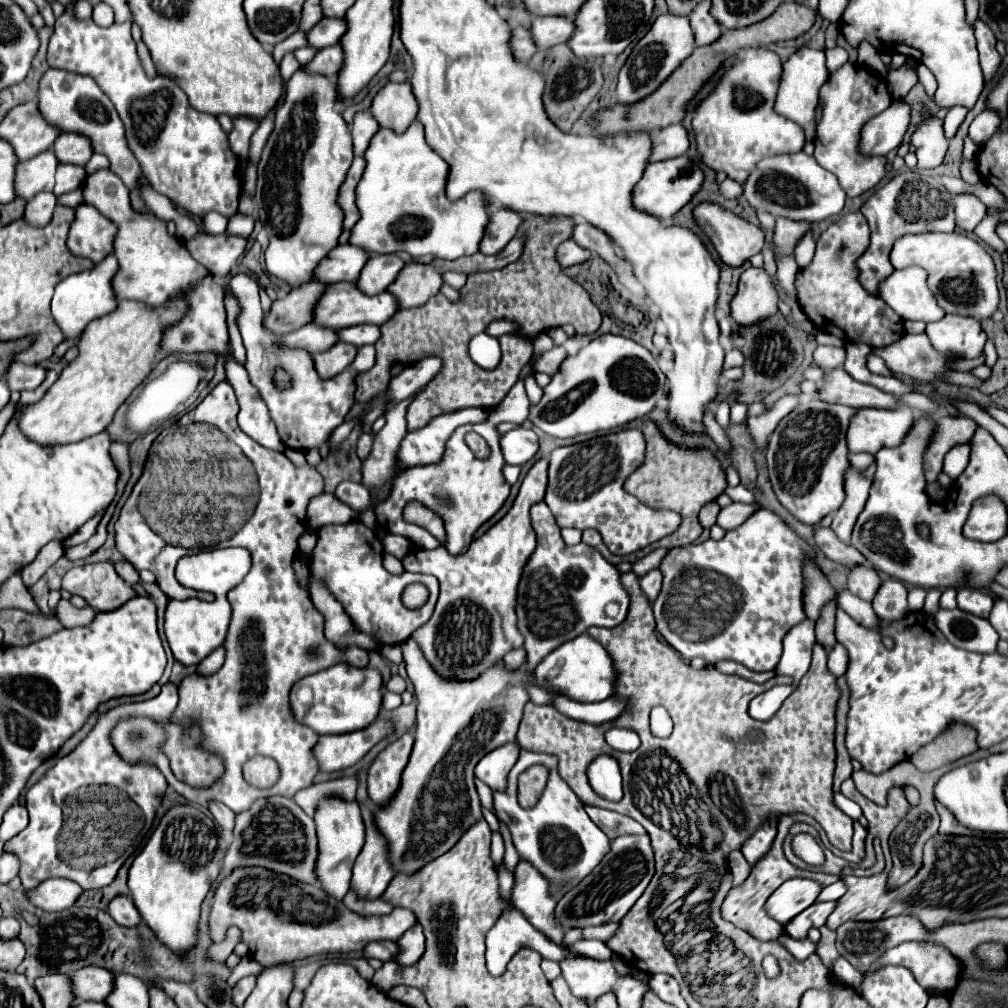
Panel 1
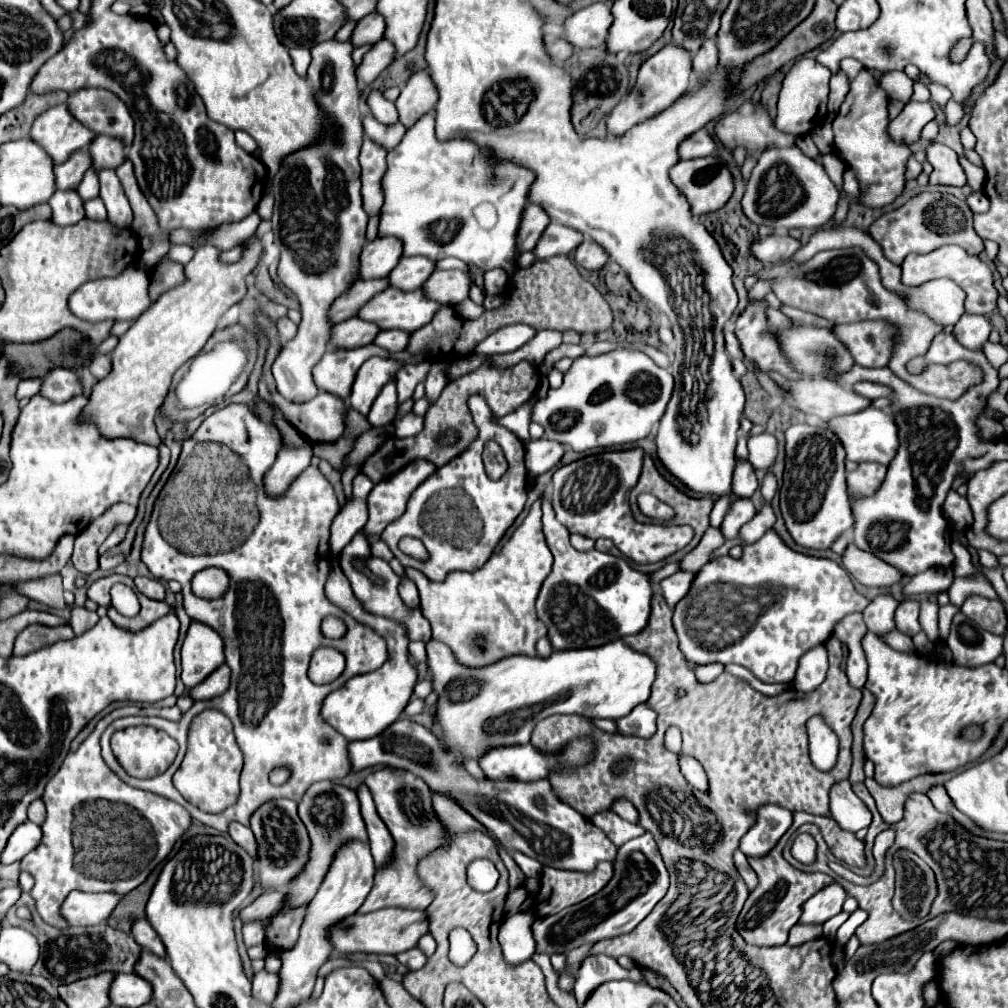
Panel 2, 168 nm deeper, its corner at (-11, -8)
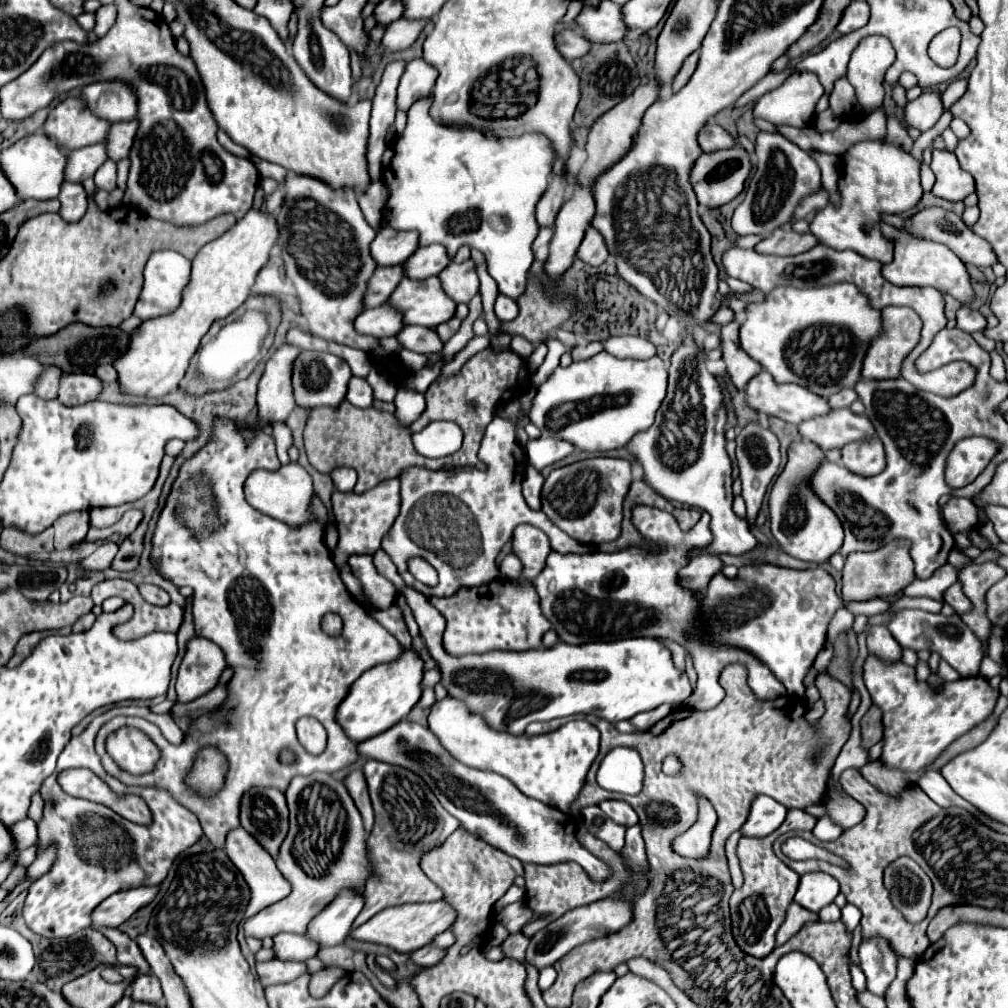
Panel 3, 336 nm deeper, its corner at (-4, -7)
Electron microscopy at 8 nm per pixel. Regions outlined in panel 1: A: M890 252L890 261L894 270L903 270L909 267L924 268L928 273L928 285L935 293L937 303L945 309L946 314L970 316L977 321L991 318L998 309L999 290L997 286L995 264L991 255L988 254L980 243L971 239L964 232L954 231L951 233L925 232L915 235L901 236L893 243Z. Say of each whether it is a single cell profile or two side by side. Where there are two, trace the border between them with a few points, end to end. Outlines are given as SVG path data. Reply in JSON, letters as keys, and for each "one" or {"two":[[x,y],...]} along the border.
{"A":"one"}

